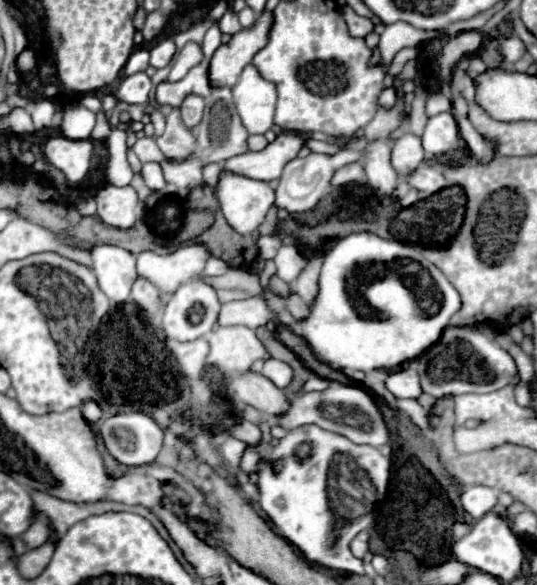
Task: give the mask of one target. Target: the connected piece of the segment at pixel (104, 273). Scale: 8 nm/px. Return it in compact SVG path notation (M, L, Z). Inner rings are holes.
M94 246L90 250L92 270L98 278L100 290L116 304L130 300L130 288L136 274L136 256L120 246Z

